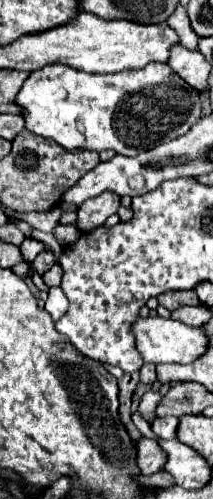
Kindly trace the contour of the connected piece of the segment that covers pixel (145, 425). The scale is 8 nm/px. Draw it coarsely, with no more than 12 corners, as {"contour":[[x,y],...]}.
{"contour":[[138,410],[132,421],[143,436],[158,441],[150,424],[142,419]]}

